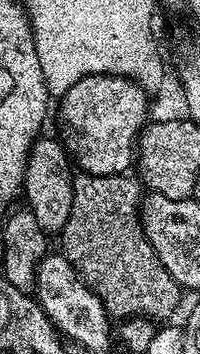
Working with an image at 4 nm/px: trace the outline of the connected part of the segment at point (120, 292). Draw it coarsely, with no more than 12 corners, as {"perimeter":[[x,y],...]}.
{"perimeter":[[136,176],[73,178],[59,251],[110,318],[183,290],[141,230]]}

